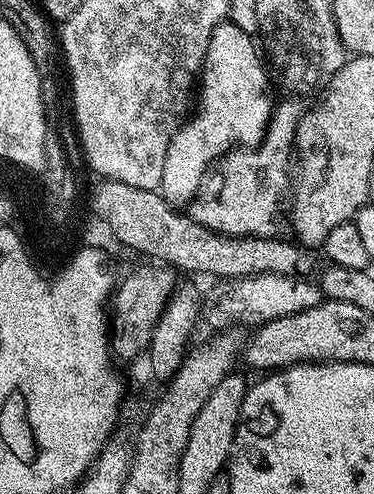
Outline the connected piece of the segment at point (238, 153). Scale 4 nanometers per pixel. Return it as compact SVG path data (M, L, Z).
M284 99L272 110L268 130L259 145L237 147L225 153L205 176L200 192L192 198L186 213L206 228L226 236L275 238L280 233L280 208L285 208L294 185L296 128L306 112L300 99Z

